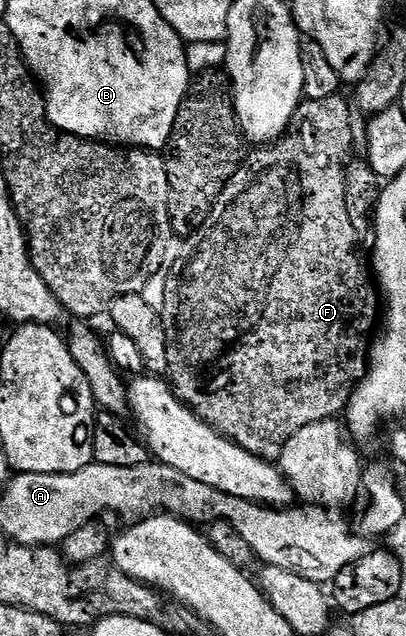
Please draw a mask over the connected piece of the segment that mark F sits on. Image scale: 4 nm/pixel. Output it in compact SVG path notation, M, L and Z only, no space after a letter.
M337 94L317 100L301 99L283 136L267 146L257 147L256 153L253 156L251 153L241 163L240 169L230 178L222 194L216 199L216 205L212 207L208 221L191 236L192 253L189 251L183 257L163 289L165 292L162 319L168 335L166 376L172 391L215 432L220 433L227 440L232 440L242 450L269 462L279 461L286 442L290 442L290 438L294 438L294 434L298 434L302 426L339 417L345 411L353 394L354 385L365 371L366 353L373 339L372 327L376 324L378 292L373 285L373 289L368 285L369 273L366 271L365 261L363 264L359 254L356 253L356 224L352 221L351 210L348 209L350 201L346 194L344 177L344 169L353 155L352 112L354 113L354 110L342 97L343 95Z

